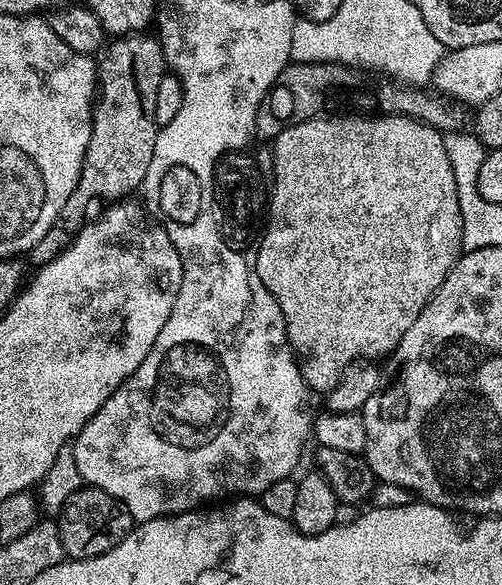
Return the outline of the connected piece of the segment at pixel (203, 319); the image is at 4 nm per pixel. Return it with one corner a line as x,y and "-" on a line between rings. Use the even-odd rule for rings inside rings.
207,220
200,222
198,227
191,229
190,227
177,226
172,228
168,233
170,239
174,243
174,247
178,251
178,255
182,259
184,264
184,274
182,275
182,287
178,291
178,299
174,303
174,307
170,311
170,319
166,319
166,323
160,328
160,335
158,339
154,339
154,347
150,347
150,355
146,355
146,359
142,359
142,363
134,371
134,375
128,380
123,381
118,387
118,391
114,391
114,395
110,395
110,399
106,399
106,403
94,414
86,424
84,428
76,434
74,438
74,444
71,446
72,454
76,460
76,466
80,472
81,482
85,486
101,489
106,491
106,495
114,495
114,499
118,499
123,503
132,516
133,522
139,523
141,521
153,521
155,517
171,517
178,513
186,513
189,511
196,511
201,508
200,501
208,501
211,497
220,497
223,493
232,493
228,495
263,495
266,491
266,487
274,487
274,483
278,483
282,479
292,477
295,474
296,464
300,461
300,456
304,453
304,444
310,441
310,438
314,433
314,412
312,413
312,405
308,402
308,396
310,396
310,390
307,383
304,381
304,376
300,370
300,362
295,353
292,351
292,344
288,342
288,328
284,322
284,316
282,311
278,307
278,303
274,299
274,295
269,289
262,283
262,279
257,275
253,262
249,260
245,254
238,251
232,251
229,248
225,248
225,244
220,242
220,237
217,237
216,226
213,221
-
167,337
200,337
197,341
167,341

